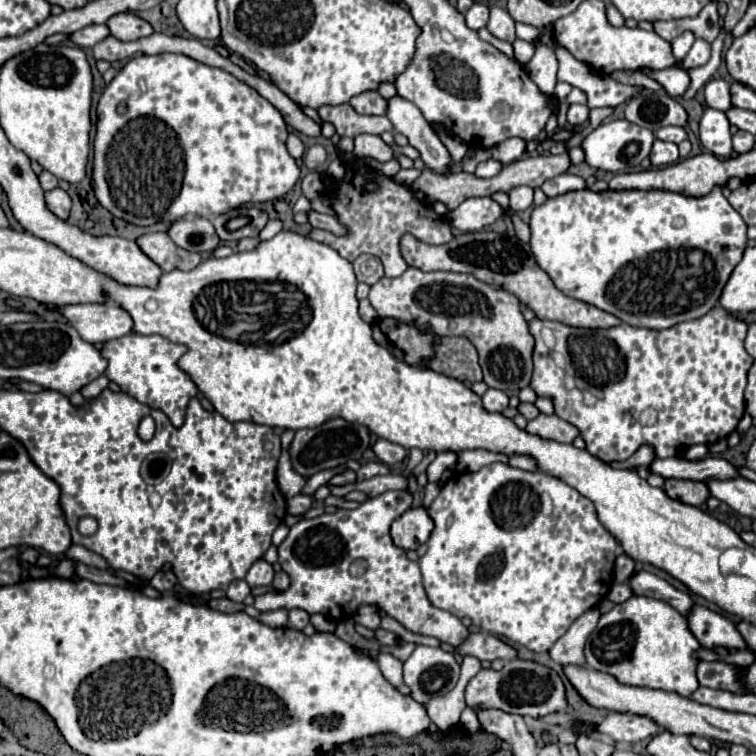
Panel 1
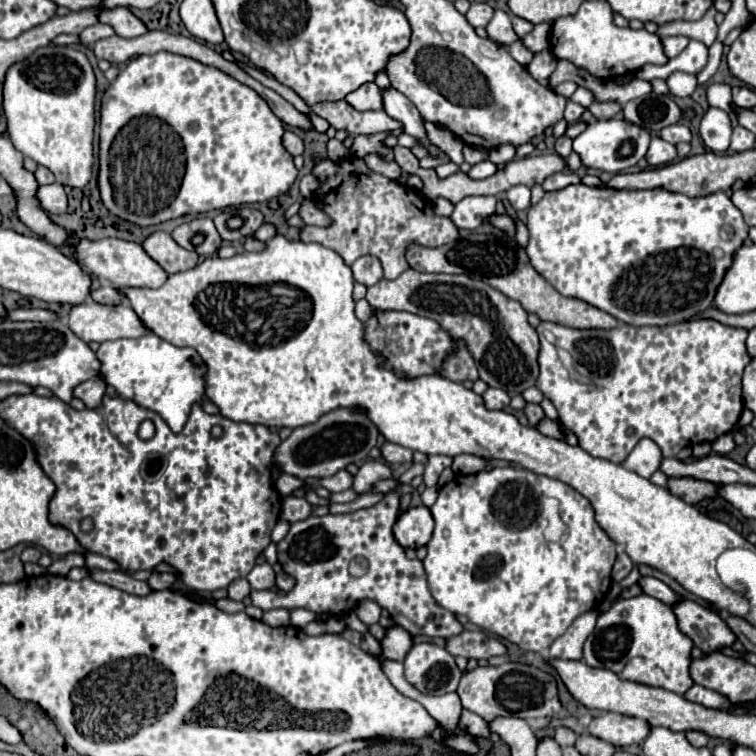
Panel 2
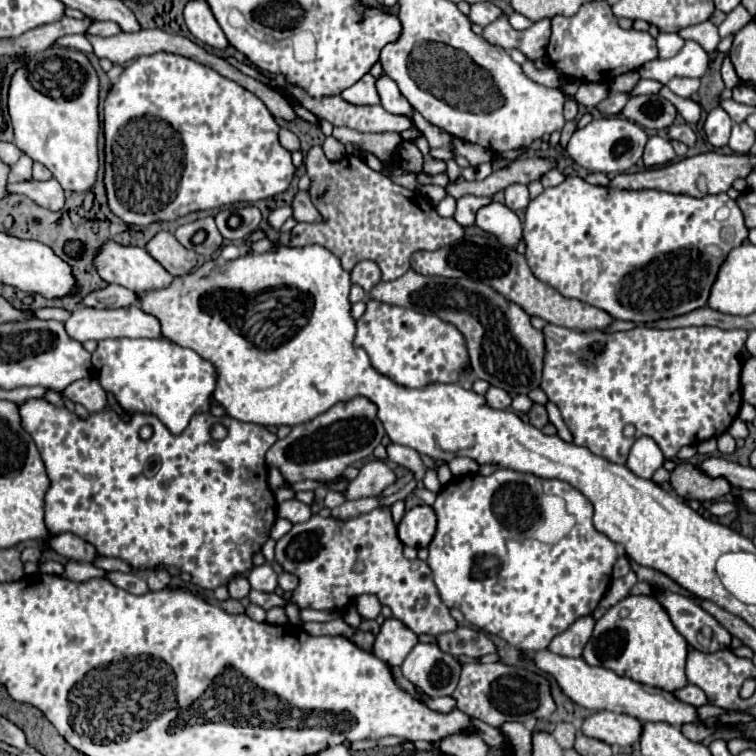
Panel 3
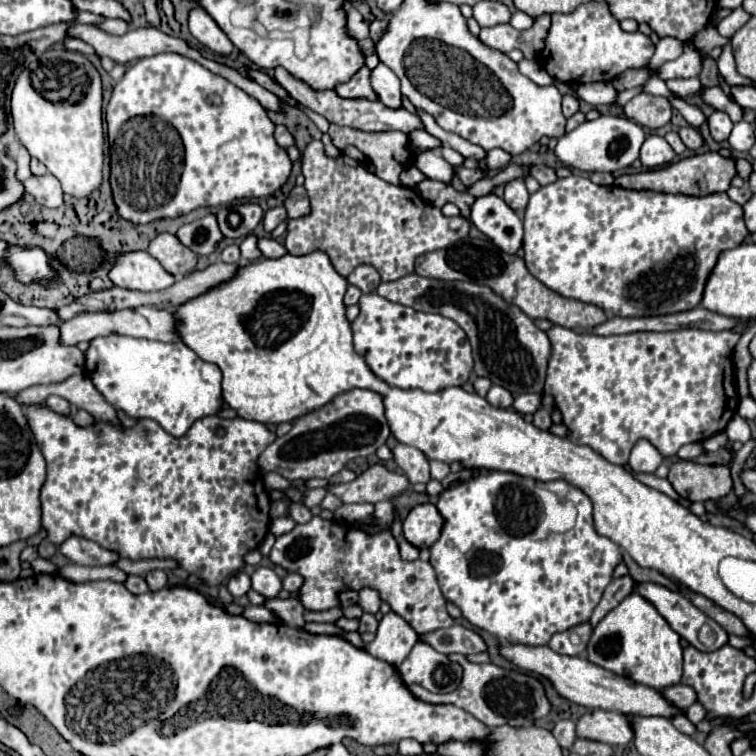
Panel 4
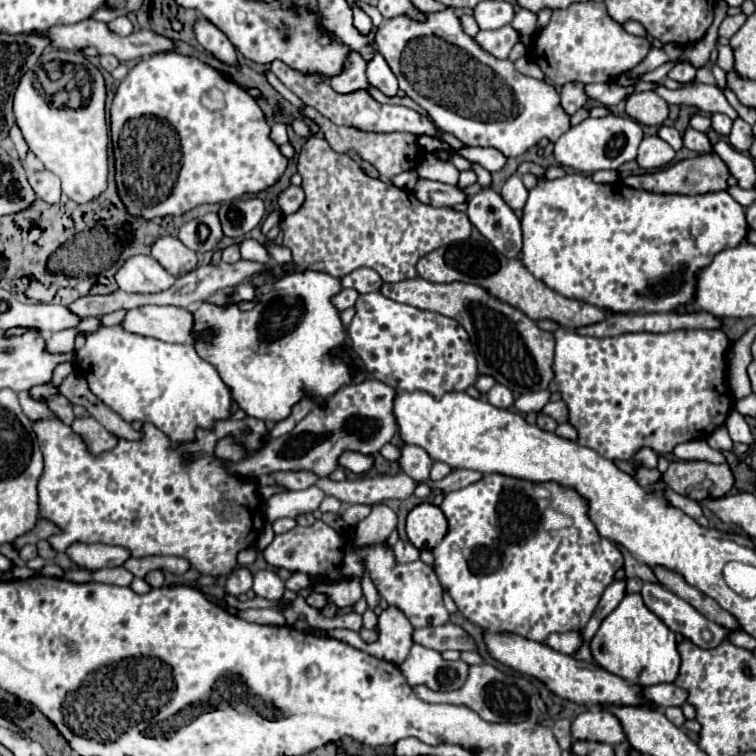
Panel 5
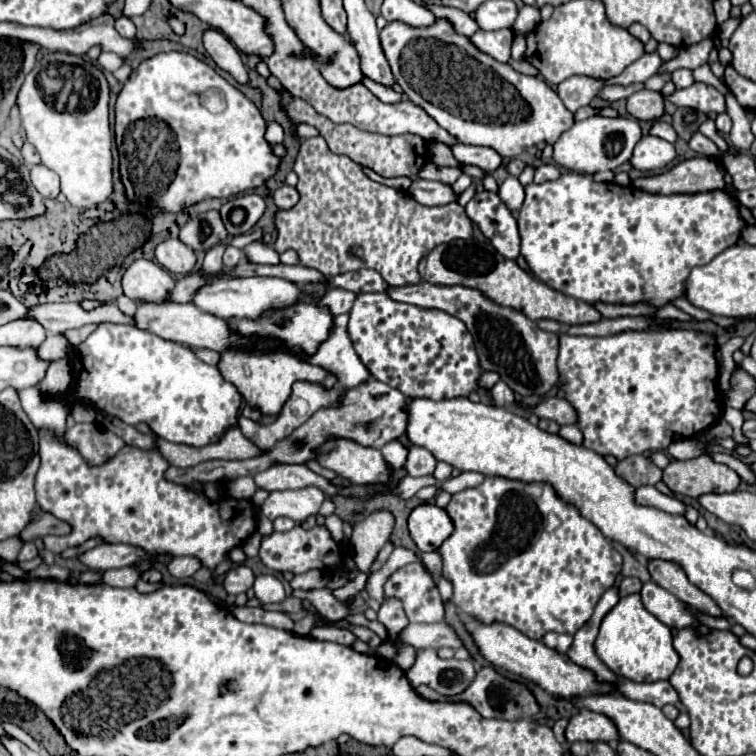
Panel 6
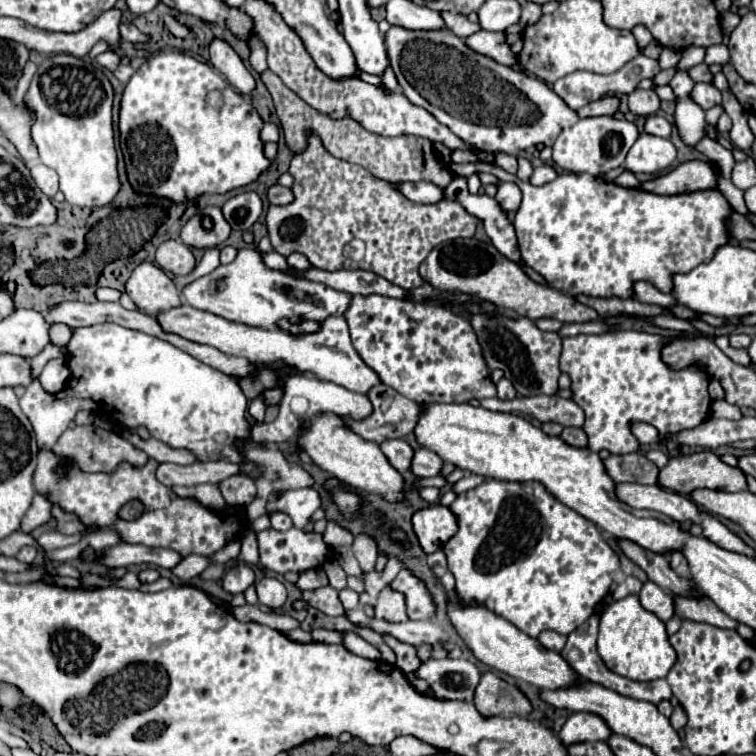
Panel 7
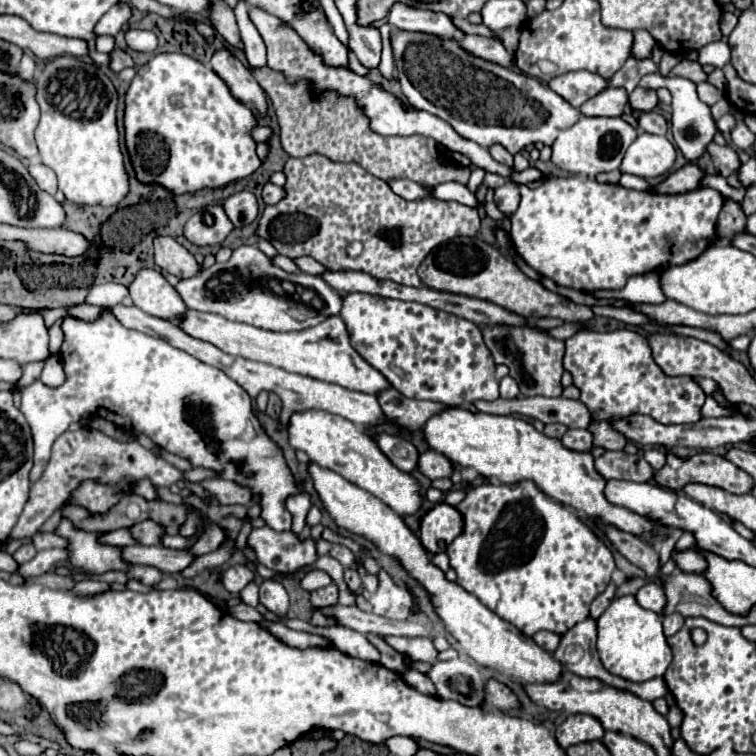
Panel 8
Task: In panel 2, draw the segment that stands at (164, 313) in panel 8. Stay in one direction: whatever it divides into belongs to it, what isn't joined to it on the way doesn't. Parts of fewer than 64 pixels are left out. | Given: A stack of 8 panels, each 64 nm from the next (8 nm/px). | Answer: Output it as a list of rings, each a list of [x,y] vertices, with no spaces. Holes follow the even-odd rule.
[[[82,238],[74,244],[76,260],[100,280],[112,282],[116,288],[130,288],[130,286],[144,286],[144,288],[160,288],[168,274],[160,264],[156,264],[140,244],[120,240],[120,238],[104,238],[104,240],[88,240]]]

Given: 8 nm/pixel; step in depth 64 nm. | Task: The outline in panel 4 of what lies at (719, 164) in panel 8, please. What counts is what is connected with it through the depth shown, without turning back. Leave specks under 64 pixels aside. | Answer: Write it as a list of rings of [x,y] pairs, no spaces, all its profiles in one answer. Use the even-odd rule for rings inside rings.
[[[684,126],[678,130],[680,134],[680,140],[686,144],[686,148],[690,150],[698,150],[702,146],[702,136],[692,128],[692,126]]]

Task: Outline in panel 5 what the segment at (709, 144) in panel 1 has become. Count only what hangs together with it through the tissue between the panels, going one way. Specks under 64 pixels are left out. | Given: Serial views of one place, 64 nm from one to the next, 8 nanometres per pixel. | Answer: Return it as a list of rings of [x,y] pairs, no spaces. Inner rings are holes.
[[[712,114],[712,130],[716,134],[728,136],[730,128],[732,128],[732,120],[728,116],[724,116],[724,114]]]

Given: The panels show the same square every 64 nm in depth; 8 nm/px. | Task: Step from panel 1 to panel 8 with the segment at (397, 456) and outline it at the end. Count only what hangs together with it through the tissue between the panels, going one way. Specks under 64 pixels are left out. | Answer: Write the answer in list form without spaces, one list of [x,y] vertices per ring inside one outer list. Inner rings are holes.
[[[426,450],[420,454],[418,458],[418,470],[430,478],[430,480],[436,480],[436,478],[446,478],[452,474],[452,464],[446,456],[440,456],[438,452],[432,452],[432,450]]]

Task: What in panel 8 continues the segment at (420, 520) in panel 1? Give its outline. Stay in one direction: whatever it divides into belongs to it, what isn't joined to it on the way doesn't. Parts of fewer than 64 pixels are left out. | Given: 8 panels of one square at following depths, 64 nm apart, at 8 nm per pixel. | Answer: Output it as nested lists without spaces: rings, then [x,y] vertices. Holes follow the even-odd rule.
[[[436,504],[420,518],[420,542],[430,554],[444,552],[448,544],[462,532],[462,516],[454,506]]]

